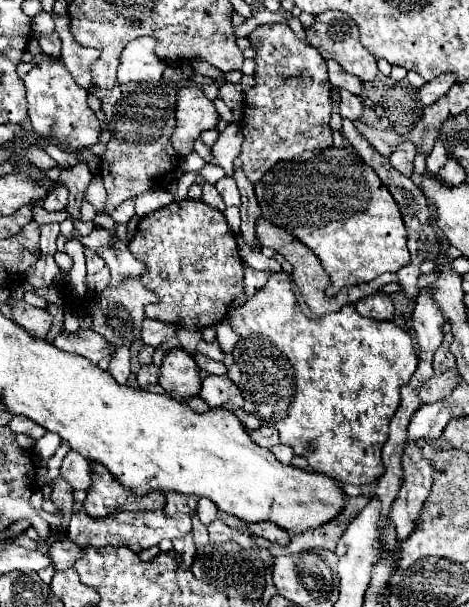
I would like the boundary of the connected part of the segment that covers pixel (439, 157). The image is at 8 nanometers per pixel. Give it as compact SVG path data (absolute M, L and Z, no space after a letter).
M437 139L433 151L431 151L429 157L427 157L427 171L429 171L429 173L437 173L437 171L445 165L447 159L449 159L449 155L447 155L447 151L445 151L441 139Z

